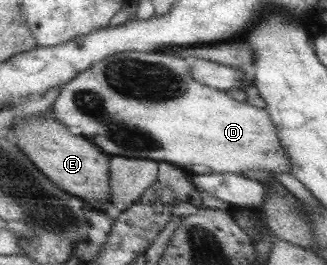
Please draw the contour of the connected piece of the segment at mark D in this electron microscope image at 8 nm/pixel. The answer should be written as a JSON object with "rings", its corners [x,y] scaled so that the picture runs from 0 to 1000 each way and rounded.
{"rings":[[[382,192],[330,208],[183,325],[159,392],[168,449],[239,513],[275,525],[315,577],[391,596],[517,608],[544,626],[627,623],[651,653],[832,645],[881,653],[887,600],[859,555],[847,483],[804,411],[709,374],[581,287],[578,230],[529,204]]]}

